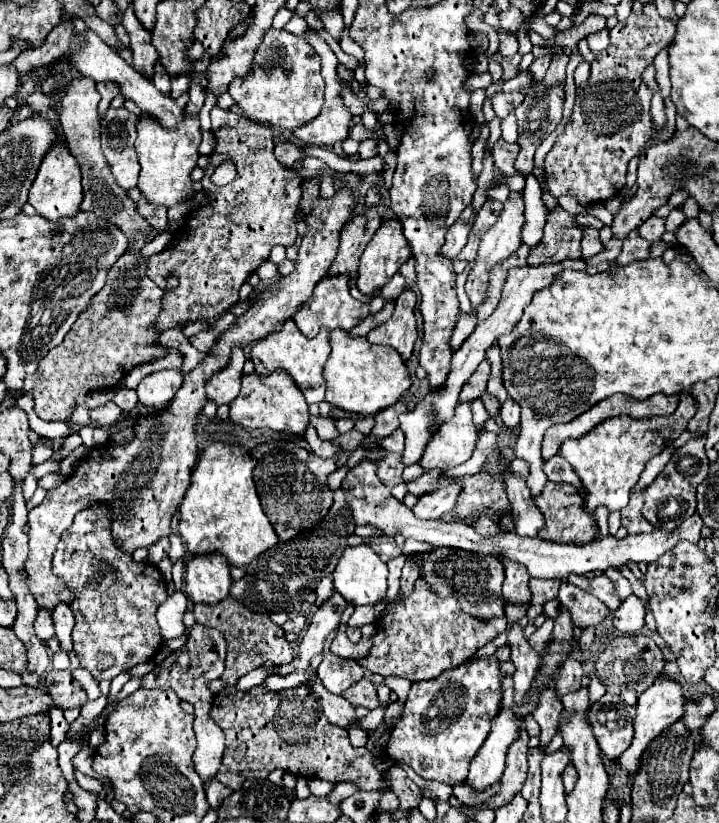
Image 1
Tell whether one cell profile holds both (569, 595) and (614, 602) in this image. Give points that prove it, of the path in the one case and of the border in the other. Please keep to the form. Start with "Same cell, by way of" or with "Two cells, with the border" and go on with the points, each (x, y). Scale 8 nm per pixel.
Two cells, with the border (567, 581), (596, 596), (611, 611)

